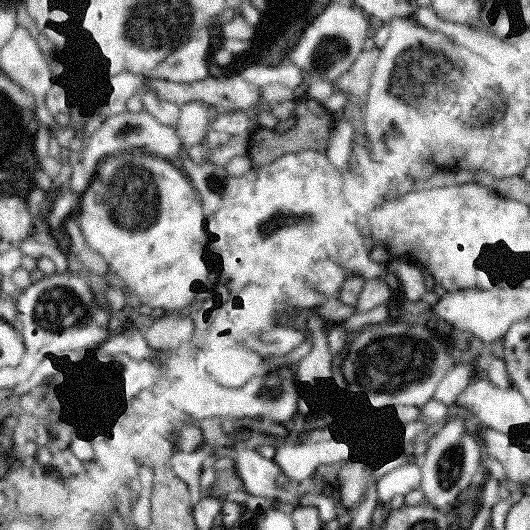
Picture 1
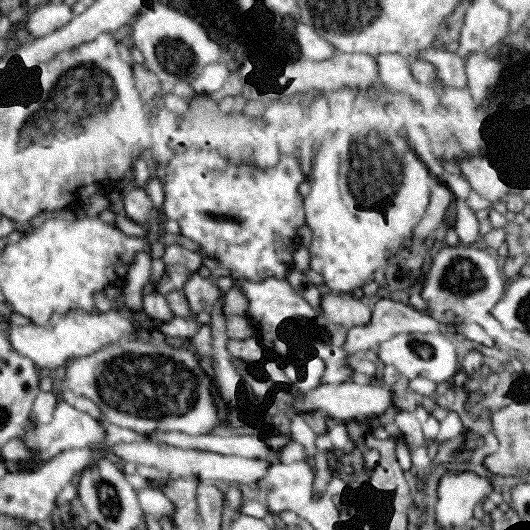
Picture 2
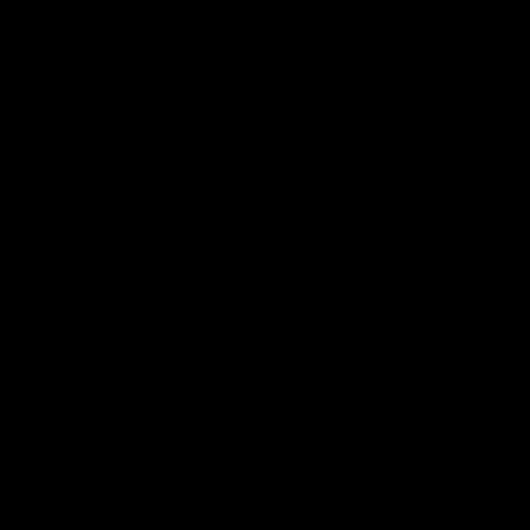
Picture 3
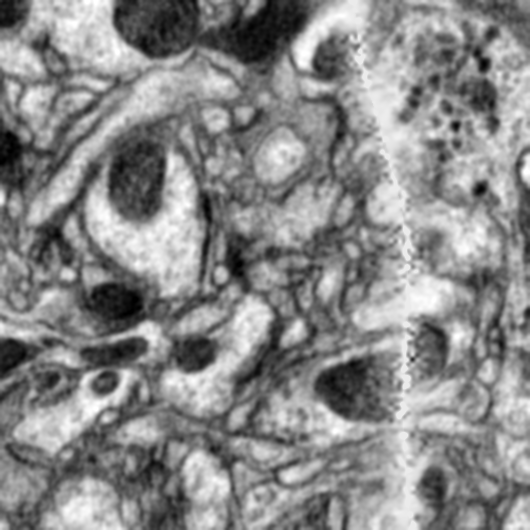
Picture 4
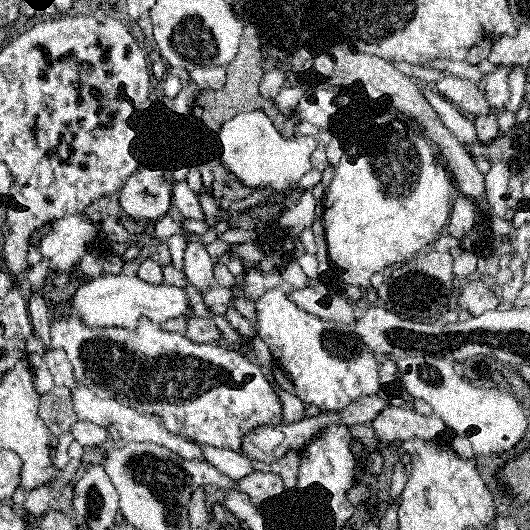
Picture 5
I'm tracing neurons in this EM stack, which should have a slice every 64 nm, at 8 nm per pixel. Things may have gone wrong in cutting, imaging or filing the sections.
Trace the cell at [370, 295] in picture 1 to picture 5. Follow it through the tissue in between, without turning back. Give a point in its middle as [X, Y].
[149, 272]

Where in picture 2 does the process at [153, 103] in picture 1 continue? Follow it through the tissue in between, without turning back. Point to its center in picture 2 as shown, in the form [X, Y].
[339, 105]

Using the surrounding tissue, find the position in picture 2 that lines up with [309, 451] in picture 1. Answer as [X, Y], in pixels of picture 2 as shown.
[243, 461]

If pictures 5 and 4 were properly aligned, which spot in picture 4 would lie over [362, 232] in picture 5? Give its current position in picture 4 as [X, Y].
[168, 243]

